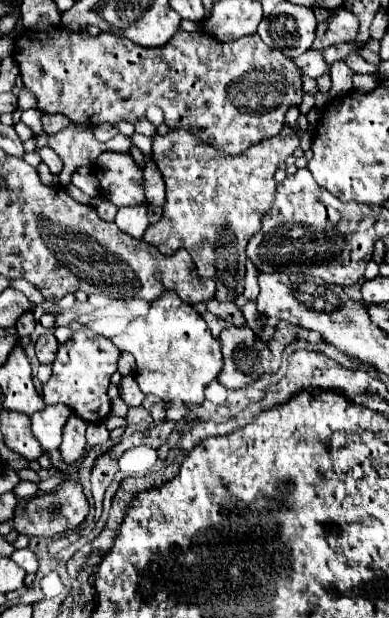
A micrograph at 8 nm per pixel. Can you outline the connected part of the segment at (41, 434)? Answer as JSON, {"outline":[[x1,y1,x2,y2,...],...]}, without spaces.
{"outline":[[53,405,45,407,43,411,37,411,31,415,31,429,33,435,39,439,41,447,49,453,59,449,61,445,61,431,67,423,71,411,65,405]]}

